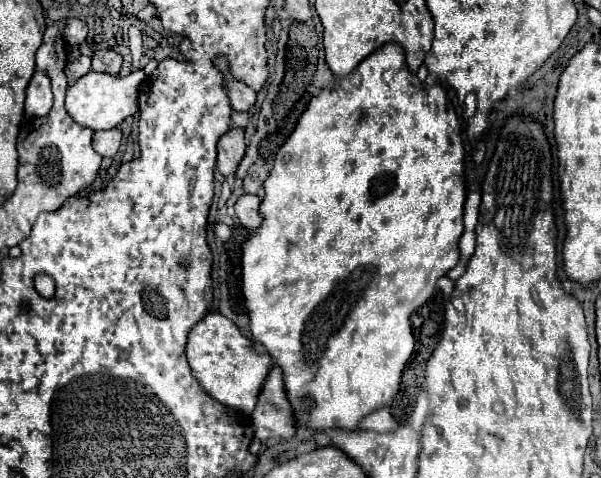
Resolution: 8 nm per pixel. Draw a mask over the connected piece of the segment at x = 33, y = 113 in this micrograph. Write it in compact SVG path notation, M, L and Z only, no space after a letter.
M35 71L29 87L27 87L27 99L25 99L25 115L27 117L45 117L51 111L53 105L53 93L49 85L49 77L45 73Z

